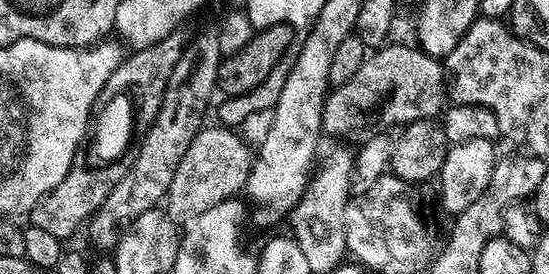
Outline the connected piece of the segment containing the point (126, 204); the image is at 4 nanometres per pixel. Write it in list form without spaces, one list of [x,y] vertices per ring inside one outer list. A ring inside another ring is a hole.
[[[210,30],[197,40],[195,37],[189,43],[178,66],[174,66],[174,74],[170,74],[170,82],[166,86],[166,94],[158,110],[158,118],[144,135],[138,158],[134,158],[134,166],[126,170],[126,178],[122,178],[122,182],[118,182],[118,186],[110,190],[106,202],[102,202],[102,206],[86,225],[88,240],[97,248],[98,253],[111,253],[118,246],[122,234],[128,231],[138,218],[138,214],[146,214],[146,210],[157,207],[167,197],[174,170],[178,170],[178,162],[182,162],[186,150],[190,150],[190,142],[194,142],[201,128],[205,127],[204,115],[208,112],[212,92],[217,91],[221,61],[216,32]]]

